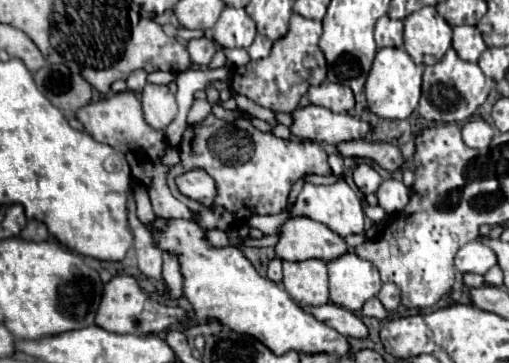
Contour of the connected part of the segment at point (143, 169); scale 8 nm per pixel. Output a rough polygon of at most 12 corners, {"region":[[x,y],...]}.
{"region":[[132,91],[76,111],[100,143],[126,145],[132,177],[164,219],[194,219],[166,185],[164,131]]}

